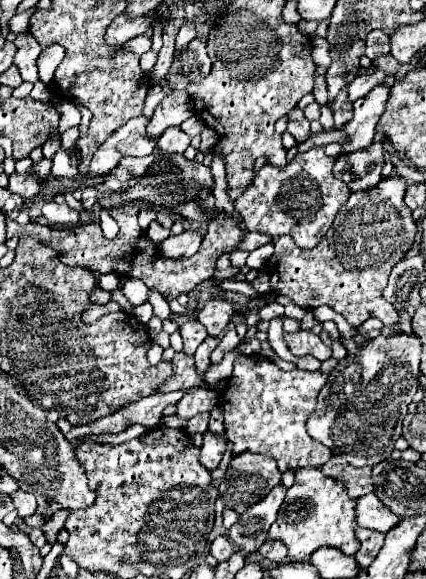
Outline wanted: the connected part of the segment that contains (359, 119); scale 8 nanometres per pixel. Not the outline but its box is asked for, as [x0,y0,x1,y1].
[343,83,391,153]

